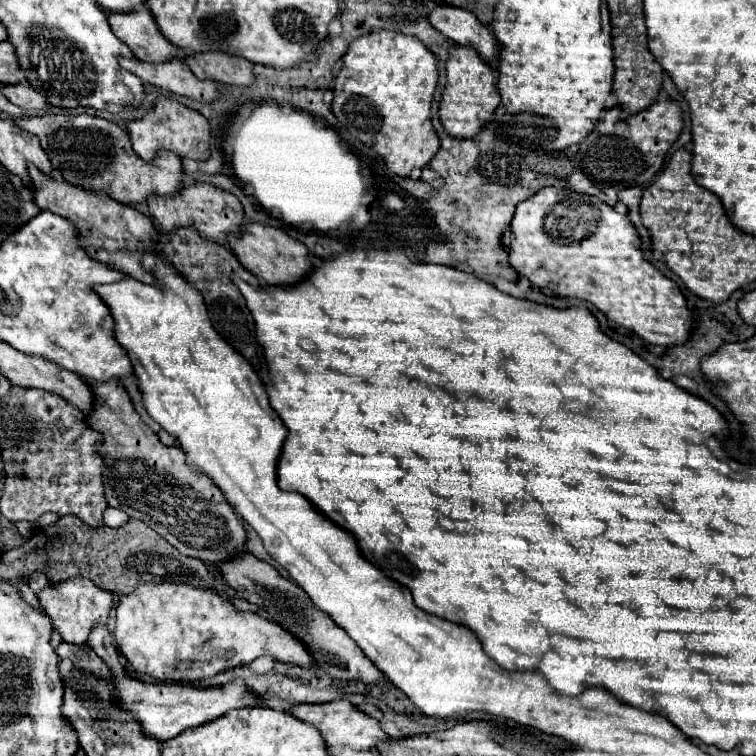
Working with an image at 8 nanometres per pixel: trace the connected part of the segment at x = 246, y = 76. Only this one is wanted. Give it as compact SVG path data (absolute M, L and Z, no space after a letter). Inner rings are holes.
M196 52L186 56L186 64L200 80L214 80L222 84L250 86L254 82L252 62L232 56L228 52Z

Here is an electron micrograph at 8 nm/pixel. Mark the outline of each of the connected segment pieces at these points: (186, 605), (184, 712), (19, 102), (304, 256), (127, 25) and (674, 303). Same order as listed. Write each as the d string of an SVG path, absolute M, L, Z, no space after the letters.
M140 584L118 600L116 616L116 644L138 674L198 680L250 664L260 656L314 668L308 650L284 628L258 614L238 612L220 594L188 584Z
M96 624L88 636L86 642L112 670L112 680L116 688L120 690L122 696L122 706L134 712L140 718L140 724L144 732L158 742L170 740L184 732L186 728L194 728L206 722L212 722L216 718L222 718L230 710L236 708L254 708L262 706L262 698L244 682L244 680L232 680L222 686L208 686L208 688L198 688L198 686L186 686L186 684L146 684L142 680L132 680L124 674L124 668L120 664L120 658L116 654L116 644L112 634L108 632L106 626Z
M26 80L18 82L18 84L10 84L2 88L2 94L16 106L20 108L36 108L36 110L48 110L50 106L46 104L44 96L40 96L40 92L36 92Z
M246 222L244 228L240 228L240 236L228 236L228 246L232 248L238 262L264 284L294 284L302 280L308 270L312 270L308 248L302 242L290 238L286 232L274 226L266 226L260 222Z
M136 6L126 14L110 12L108 22L112 32L128 44L138 60L160 64L160 60L168 60L168 56L176 54L176 48L166 42L146 6Z
M546 186L518 204L516 214L510 222L510 230L512 240L508 244L508 262L536 288L554 292L558 296L588 300L608 320L636 332L650 344L674 346L688 340L692 330L692 314L686 308L682 292L678 290L676 282L668 280L662 272L658 272L650 262L644 260L636 228L630 224L628 216L618 214L612 206L600 202L594 196Z

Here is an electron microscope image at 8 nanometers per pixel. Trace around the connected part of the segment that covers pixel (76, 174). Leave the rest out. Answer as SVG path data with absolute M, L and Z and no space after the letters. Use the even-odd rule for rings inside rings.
M80 114L80 116L38 116L38 118L18 118L16 124L30 134L36 134L40 146L46 150L52 166L68 180L70 184L106 192L110 198L132 204L144 202L150 192L154 194L174 194L184 184L182 160L172 152L156 152L154 162L146 162L132 150L130 136L124 128L116 126L98 116Z

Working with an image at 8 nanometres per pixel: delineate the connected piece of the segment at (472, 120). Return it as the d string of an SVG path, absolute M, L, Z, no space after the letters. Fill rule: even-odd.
M454 46L446 60L446 86L438 108L438 118L444 130L456 138L474 136L476 130L482 130L484 122L492 116L498 104L500 104L500 94L490 66L472 48Z

